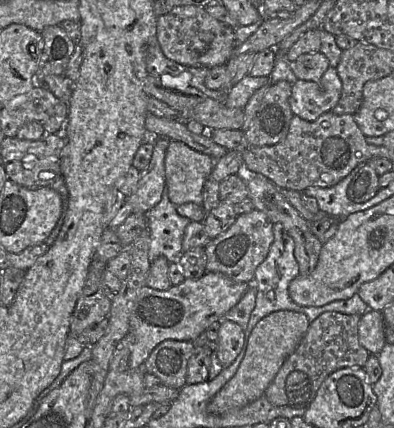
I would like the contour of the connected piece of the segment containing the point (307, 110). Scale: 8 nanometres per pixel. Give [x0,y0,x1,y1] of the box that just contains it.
[289,66,342,121]

